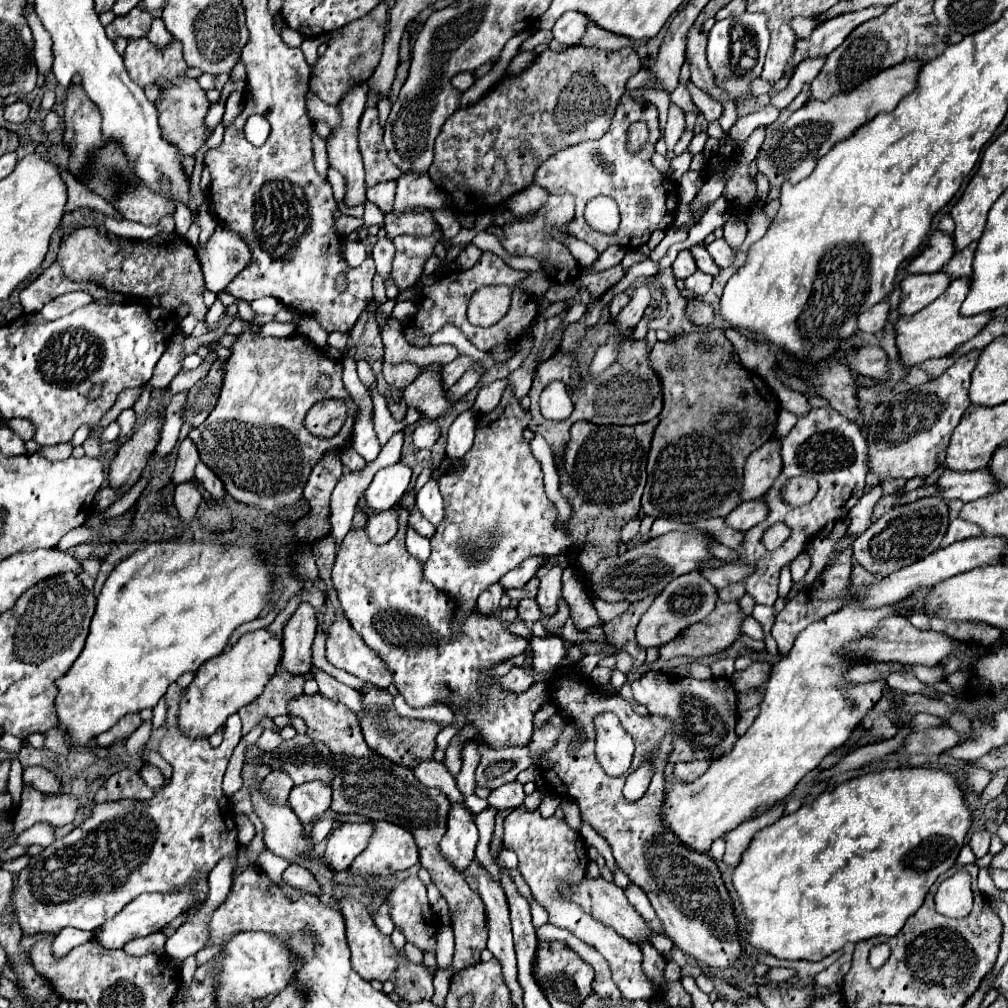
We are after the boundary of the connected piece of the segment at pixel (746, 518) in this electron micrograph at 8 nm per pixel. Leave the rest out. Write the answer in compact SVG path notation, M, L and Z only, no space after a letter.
M756 498L742 502L740 508L732 510L726 518L726 524L736 530L750 530L760 520L764 520L764 516L768 516L768 504L764 504L762 498Z

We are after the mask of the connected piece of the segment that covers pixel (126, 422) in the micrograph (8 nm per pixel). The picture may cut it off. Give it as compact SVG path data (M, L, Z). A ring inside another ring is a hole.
M130 408L130 410L124 410L124 412L118 416L116 422L120 424L120 436L126 436L128 430L132 430L134 424L136 424L136 414L134 414L134 410L132 410L132 408Z

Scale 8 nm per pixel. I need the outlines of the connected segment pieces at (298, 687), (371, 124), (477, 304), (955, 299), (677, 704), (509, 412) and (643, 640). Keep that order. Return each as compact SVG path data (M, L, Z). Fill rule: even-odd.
M278 666L264 692L252 704L240 708L238 716L242 720L242 734L248 734L264 716L274 718L278 714L288 714L288 704L292 702L292 696L302 696L302 686L304 676L290 676Z
M366 108L358 126L358 146L366 170L366 186L384 180L398 180L400 170L390 162L382 144L382 130L378 126L378 110Z
M506 285L484 286L478 289L471 297L467 318L471 324L476 326L492 326L496 324L510 306L510 294L512 288ZM506 288L506 294L498 294L498 290Z
M956 278L938 300L912 316L900 316L896 322L896 344L904 364L916 366L930 358L950 356L958 346L976 336L988 324L988 320L992 320L992 312L984 312L980 316L960 316L960 304L968 296L970 282L970 278Z
M648 672L636 682L632 682L632 698L638 704L644 704L649 714L672 720L674 748L668 754L668 764L692 760L714 762L716 758L728 754L738 740L734 732L738 698L734 694L734 684L728 678L692 680L692 678L674 678L668 674L658 676L654 672Z
M506 388L502 402L480 418L476 428L476 440L470 452L464 456L464 468L454 474L444 474L438 478L440 492L446 502L446 518L436 528L436 534L430 538L432 554L424 564L424 578L434 584L440 592L446 592L454 602L454 620L452 628L462 628L464 620L476 606L476 598L494 582L500 580L506 572L516 568L530 556L554 556L560 554L568 544L570 537L566 532L554 528L558 516L556 506L548 500L542 482L540 462L534 458L528 442L522 432L530 422L530 414L522 410L518 400L512 396L512 390Z
M696 570L672 580L662 590L662 594L652 602L652 606L646 610L646 614L642 616L642 620L636 628L638 646L650 648L650 646L662 646L662 644L674 640L680 630L684 630L684 628L700 622L702 618L706 618L714 610L716 600L718 600L716 588L708 580L704 580L704 576Z

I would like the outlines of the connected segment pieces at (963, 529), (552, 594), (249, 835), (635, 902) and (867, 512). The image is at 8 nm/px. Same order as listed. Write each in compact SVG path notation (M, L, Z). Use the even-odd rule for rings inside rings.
M954 518L954 520L950 522L950 528L948 528L944 540L940 542L940 546L944 548L944 546L950 546L950 544L954 544L954 542L958 542L958 540L966 540L966 538L974 538L974 536L982 536L980 528L976 528L972 522Z
M560 554L560 564L552 568L540 582L540 592L536 596L536 602L542 610L542 622L546 622L550 616L558 612L558 600L562 598L562 570L568 566L568 560L564 554Z
M236 814L236 828L238 828L238 840L240 840L242 846L246 846L254 838L254 834L256 834L254 824L244 814Z
M628 884L628 888L626 888L624 892L626 892L626 898L630 900L630 904L640 912L640 916L644 916L644 918L648 920L648 924L650 924L652 928L660 930L660 934L662 934L662 924L660 924L660 920L656 918L656 914L652 912L652 904L648 904L648 898L644 896L644 892L642 892L636 884Z
M876 484L874 488L870 488L870 492L866 492L858 504L850 510L850 526L846 530L846 534L850 536L860 536L864 530L868 530L868 526L872 524L872 504L876 504L882 498L882 484Z

